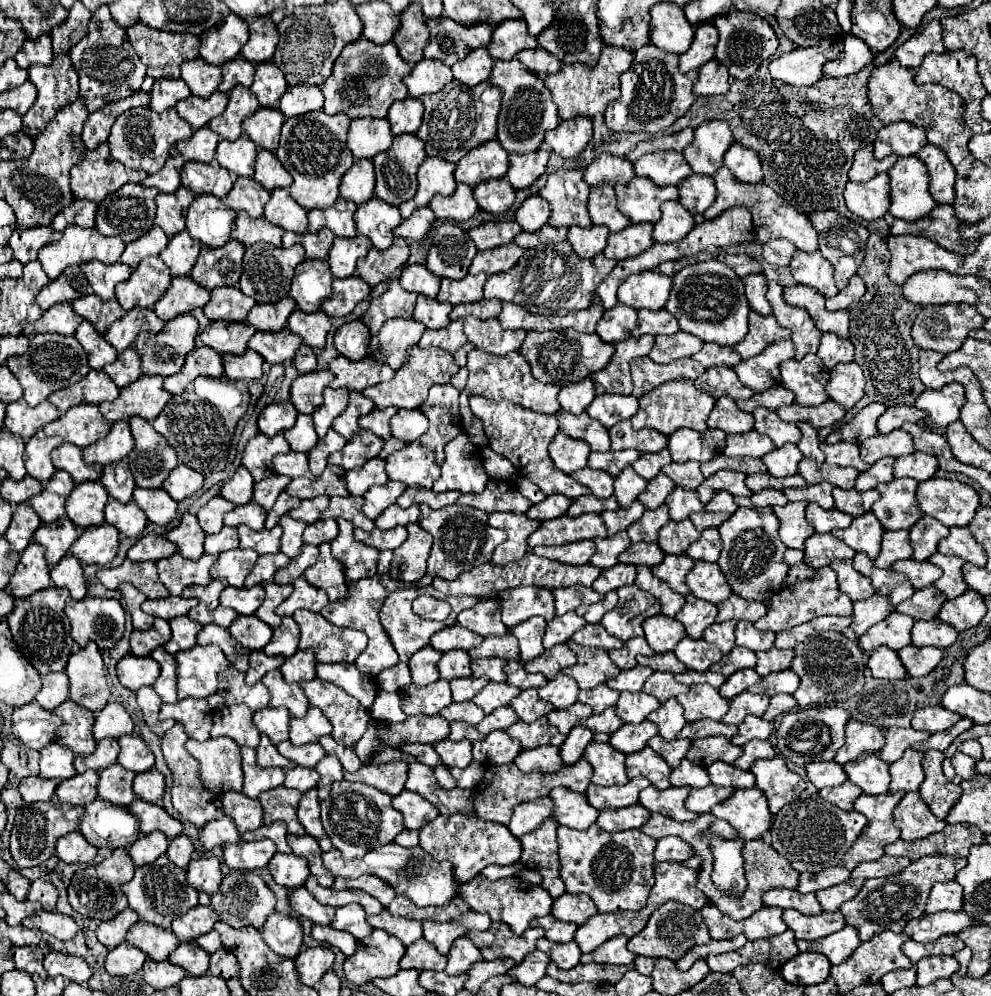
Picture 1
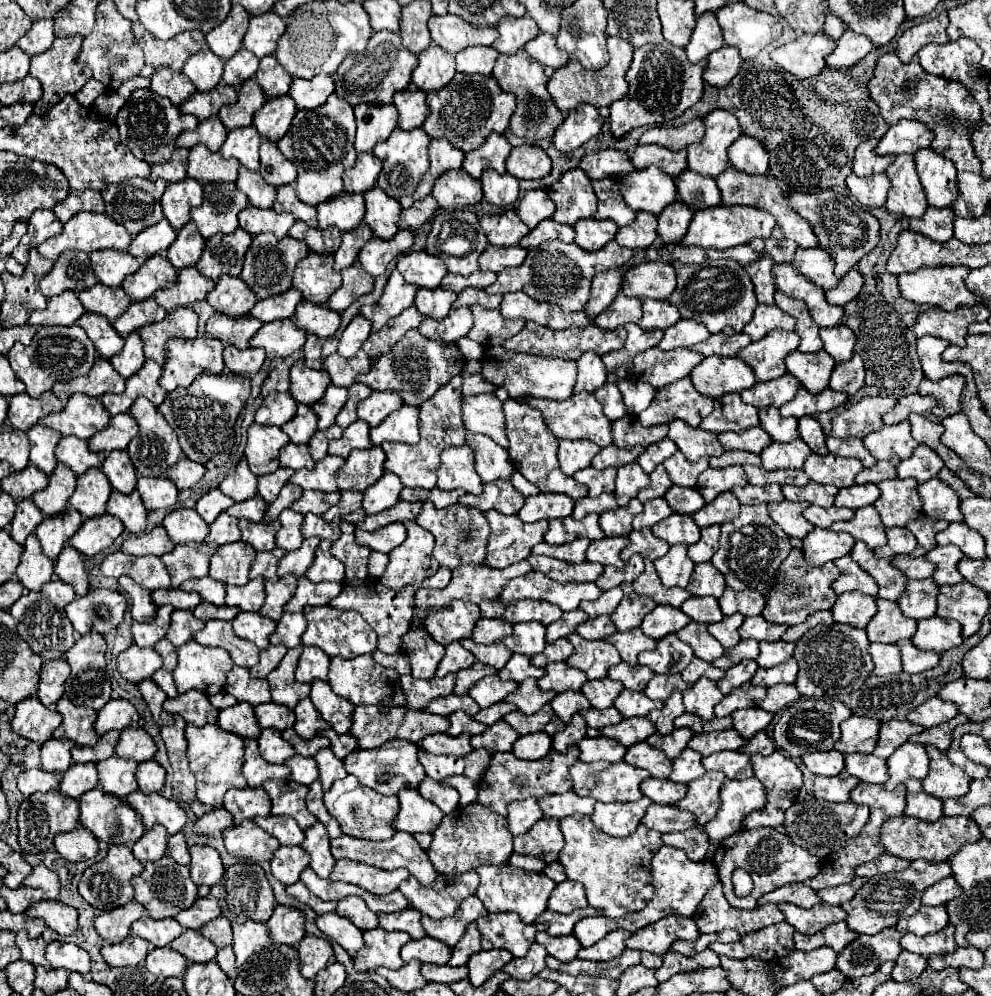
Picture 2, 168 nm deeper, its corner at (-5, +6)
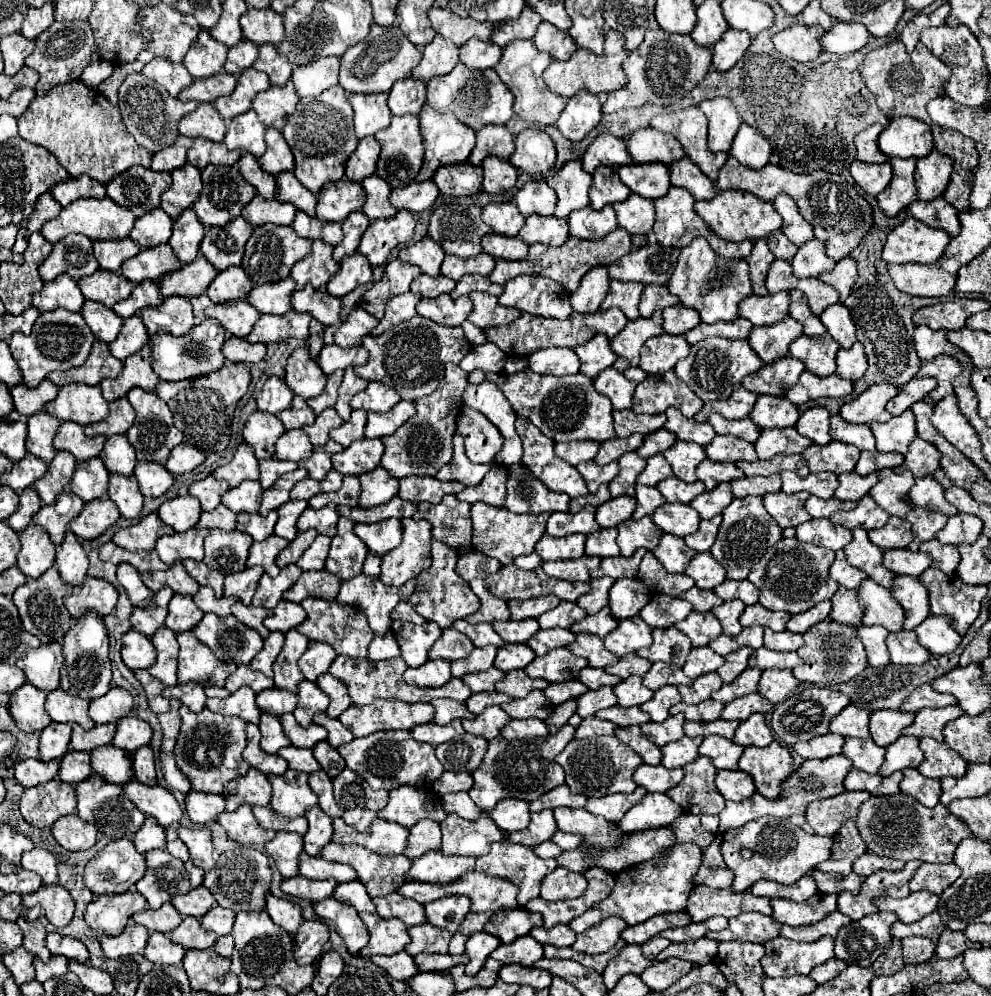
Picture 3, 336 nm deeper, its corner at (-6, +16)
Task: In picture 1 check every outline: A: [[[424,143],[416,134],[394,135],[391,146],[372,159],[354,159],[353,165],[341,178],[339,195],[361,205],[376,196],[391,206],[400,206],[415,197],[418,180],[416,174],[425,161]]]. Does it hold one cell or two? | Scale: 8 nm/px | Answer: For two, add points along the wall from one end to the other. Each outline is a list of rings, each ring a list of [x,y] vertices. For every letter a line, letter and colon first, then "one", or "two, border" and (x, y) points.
A: two, border (372, 159), (375, 179), (374, 194)

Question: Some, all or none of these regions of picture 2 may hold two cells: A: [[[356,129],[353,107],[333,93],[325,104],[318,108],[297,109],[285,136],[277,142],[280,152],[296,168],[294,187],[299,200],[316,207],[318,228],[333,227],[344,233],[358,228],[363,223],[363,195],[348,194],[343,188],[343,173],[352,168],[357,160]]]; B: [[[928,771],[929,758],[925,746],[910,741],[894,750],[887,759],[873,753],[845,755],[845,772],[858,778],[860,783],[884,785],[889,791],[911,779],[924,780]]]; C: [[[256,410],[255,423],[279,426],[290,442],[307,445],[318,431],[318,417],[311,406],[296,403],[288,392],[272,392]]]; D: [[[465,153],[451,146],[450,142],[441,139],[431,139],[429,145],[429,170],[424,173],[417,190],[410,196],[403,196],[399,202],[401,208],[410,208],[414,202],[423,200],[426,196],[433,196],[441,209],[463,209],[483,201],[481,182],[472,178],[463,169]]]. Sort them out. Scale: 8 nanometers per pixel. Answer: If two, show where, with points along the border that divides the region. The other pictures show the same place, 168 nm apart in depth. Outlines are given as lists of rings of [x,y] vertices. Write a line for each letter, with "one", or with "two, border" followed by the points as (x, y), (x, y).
A: two, border (344, 191), (328, 200), (322, 201), (316, 207)
B: two, border (887, 759), (888, 778), (882, 784)
C: two, border (297, 403), (293, 416), (280, 426)
D: two, border (462, 169), (446, 171), (433, 184), (431, 194)

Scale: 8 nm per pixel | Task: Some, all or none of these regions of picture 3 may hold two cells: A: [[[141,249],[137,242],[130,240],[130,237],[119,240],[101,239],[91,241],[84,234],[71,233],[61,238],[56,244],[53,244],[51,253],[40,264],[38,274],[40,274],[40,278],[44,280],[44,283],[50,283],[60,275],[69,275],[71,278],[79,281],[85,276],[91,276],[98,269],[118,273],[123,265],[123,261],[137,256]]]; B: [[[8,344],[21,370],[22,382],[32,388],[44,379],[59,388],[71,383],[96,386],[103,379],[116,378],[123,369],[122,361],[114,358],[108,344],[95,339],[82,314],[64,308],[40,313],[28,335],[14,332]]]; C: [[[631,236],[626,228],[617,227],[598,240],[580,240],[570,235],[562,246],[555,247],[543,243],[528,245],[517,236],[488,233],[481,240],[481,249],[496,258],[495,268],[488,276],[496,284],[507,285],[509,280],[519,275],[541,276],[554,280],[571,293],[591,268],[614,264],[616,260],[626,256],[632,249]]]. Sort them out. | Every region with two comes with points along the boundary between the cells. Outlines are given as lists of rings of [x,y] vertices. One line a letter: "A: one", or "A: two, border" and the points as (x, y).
A: two, border (93, 241), (93, 255), (100, 268)
B: two, border (96, 339), (82, 364), (69, 369), (53, 370), (46, 378)
C: two, border (529, 245), (526, 255), (520, 259), (496, 259)

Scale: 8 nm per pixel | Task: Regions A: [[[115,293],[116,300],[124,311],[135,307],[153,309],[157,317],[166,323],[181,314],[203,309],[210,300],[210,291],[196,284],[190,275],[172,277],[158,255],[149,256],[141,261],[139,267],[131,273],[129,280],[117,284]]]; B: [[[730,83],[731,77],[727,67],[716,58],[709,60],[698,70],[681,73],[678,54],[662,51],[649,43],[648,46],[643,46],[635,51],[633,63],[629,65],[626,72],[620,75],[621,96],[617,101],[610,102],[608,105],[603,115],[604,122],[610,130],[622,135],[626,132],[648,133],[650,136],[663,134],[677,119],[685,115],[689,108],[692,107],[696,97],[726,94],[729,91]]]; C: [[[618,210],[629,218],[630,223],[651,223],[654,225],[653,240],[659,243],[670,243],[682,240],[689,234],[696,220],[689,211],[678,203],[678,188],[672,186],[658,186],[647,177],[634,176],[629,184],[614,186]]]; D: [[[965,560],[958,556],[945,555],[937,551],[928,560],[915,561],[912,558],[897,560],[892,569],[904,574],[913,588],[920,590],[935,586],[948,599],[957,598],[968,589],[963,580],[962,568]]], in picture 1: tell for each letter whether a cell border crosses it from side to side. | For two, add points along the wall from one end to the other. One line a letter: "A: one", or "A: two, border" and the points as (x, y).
A: two, border (172, 277), (167, 289), (156, 300), (153, 308)
B: two, border (698, 70), (691, 89), (696, 96)
C: two, border (677, 201), (667, 200), (659, 208), (660, 217), (653, 224)
D: two, border (927, 561), (930, 561), (941, 570), (941, 574), (932, 585)

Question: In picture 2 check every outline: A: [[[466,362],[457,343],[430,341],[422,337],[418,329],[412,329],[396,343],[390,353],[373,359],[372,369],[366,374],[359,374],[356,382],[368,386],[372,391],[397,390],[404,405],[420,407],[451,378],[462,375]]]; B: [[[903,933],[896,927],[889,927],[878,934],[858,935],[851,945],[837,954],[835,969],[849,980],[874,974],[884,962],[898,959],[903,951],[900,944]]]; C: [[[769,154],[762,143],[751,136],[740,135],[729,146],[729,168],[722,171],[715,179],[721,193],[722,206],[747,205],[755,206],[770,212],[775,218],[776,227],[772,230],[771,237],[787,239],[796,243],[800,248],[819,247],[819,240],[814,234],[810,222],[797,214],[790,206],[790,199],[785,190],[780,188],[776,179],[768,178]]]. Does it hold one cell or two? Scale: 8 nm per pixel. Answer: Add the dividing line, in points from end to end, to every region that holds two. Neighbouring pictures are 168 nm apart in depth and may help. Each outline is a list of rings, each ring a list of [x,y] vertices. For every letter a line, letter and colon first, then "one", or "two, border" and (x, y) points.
A: one
B: one
C: two, border (729, 165), (732, 164), (737, 169), (747, 173), (765, 174)

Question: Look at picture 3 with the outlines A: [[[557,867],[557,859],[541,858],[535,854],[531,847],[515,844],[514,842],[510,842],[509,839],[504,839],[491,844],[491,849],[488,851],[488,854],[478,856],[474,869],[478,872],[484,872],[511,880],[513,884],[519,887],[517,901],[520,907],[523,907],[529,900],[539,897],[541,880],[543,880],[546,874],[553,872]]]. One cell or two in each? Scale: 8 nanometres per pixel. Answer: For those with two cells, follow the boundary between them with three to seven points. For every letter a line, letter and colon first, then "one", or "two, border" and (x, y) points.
A: one

